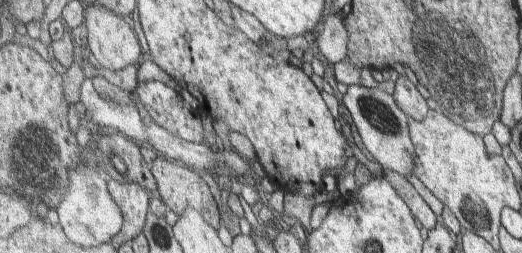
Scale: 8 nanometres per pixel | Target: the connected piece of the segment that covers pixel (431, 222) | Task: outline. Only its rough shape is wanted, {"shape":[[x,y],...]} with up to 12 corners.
{"shape":[[384,168],[394,186],[412,214],[428,231],[439,219],[407,178]]}

